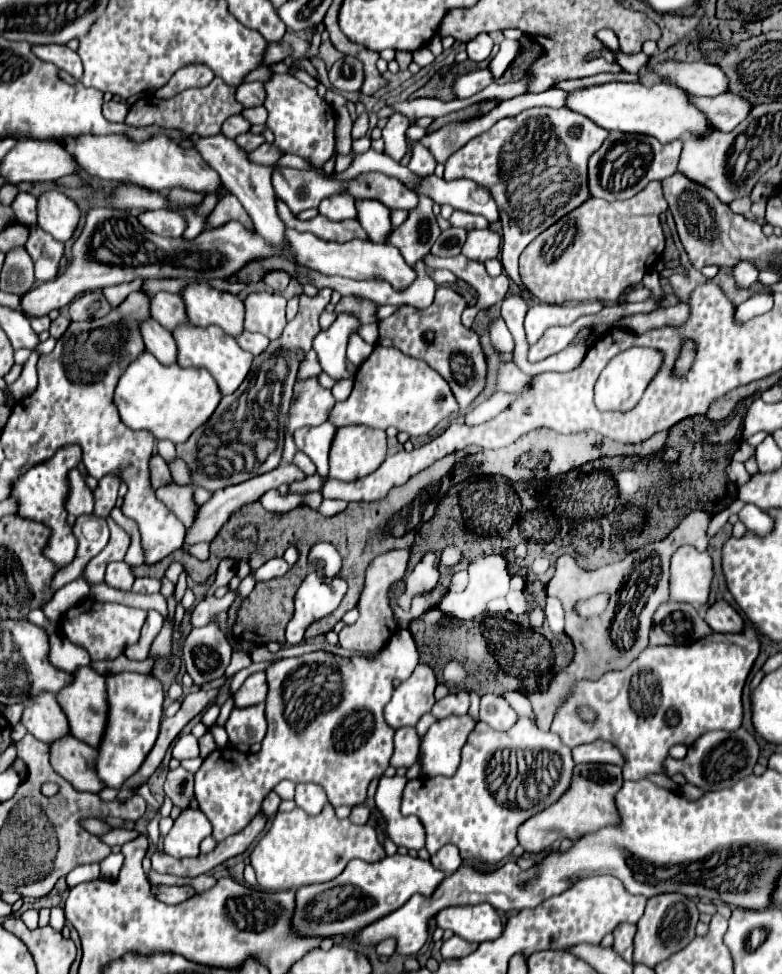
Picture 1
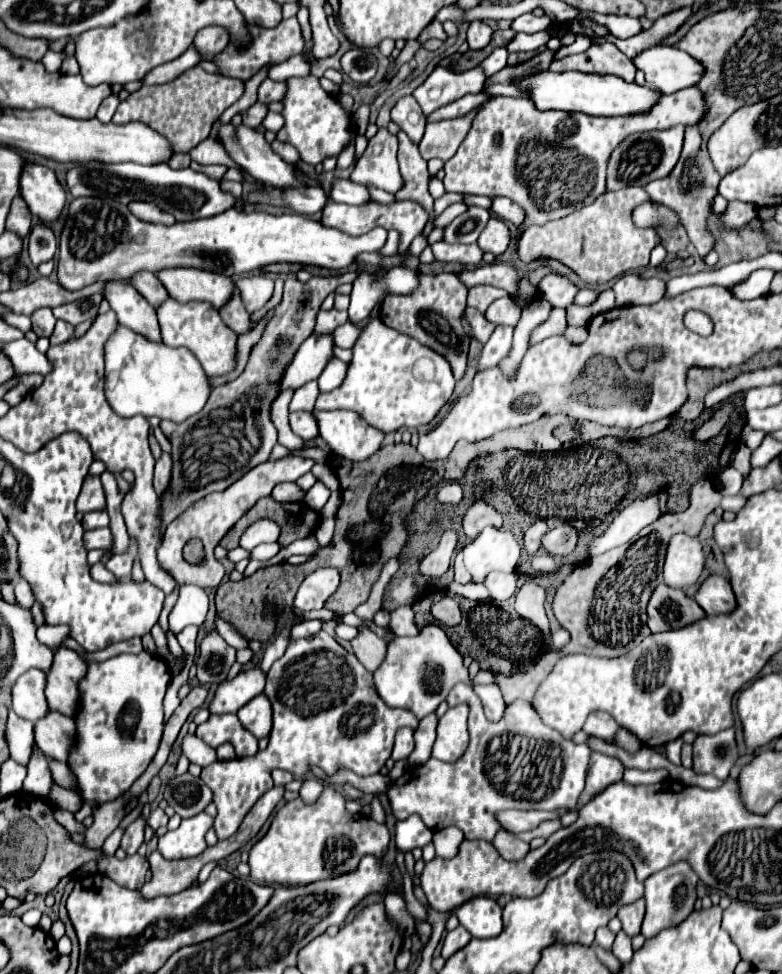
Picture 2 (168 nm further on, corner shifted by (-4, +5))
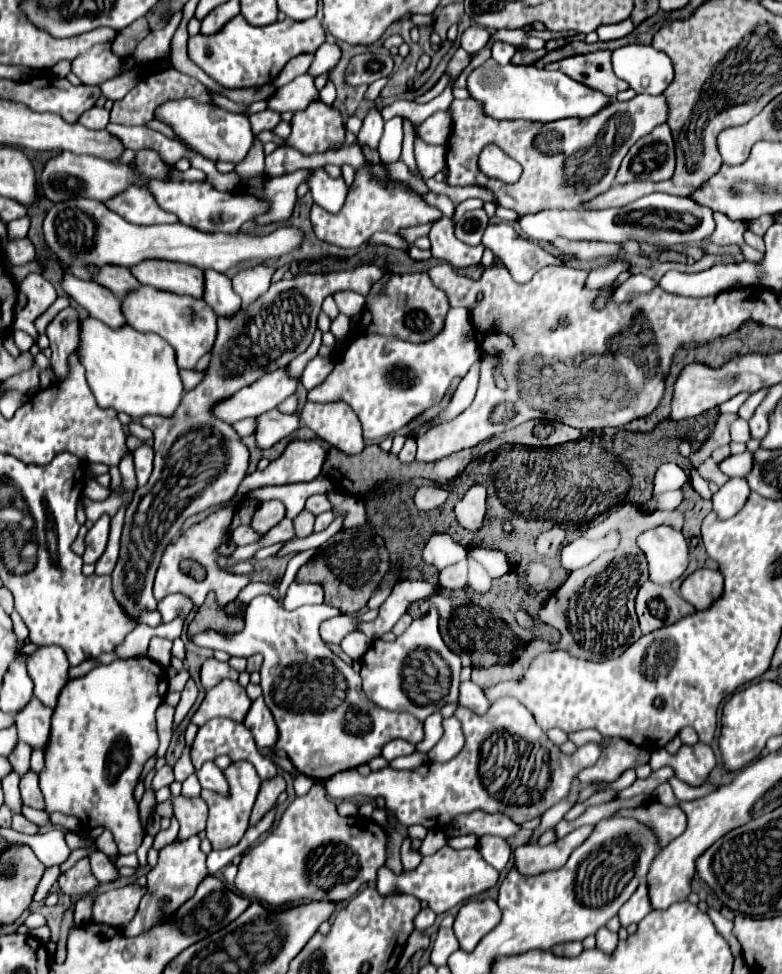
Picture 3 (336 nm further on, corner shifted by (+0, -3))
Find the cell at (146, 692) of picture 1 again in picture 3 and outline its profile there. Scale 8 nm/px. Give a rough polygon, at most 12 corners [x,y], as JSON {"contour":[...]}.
{"contour":[[114,660],[58,696],[40,790],[134,854],[166,670]]}

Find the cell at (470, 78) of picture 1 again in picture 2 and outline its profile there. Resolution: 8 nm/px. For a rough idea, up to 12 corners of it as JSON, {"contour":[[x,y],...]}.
{"contour":[[496,48],[480,66],[486,76],[506,66],[508,50]]}

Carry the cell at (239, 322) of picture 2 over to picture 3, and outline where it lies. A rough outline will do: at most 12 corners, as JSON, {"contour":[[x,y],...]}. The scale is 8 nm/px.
{"contour":[[206,270],[204,300],[216,316],[240,312],[226,274]]}

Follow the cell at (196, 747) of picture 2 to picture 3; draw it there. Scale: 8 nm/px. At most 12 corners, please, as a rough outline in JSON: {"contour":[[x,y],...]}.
{"contour":[[206,762],[194,774],[202,788],[226,792],[222,770]]}

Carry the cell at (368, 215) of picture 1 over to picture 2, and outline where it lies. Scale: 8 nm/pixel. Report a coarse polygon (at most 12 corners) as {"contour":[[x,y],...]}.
{"contour":[[336,178],[328,196],[350,206],[370,200],[366,186]]}

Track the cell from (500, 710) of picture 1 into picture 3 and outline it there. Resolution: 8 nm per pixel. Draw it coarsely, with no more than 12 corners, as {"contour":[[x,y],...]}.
{"contour":[[462,682],[460,700],[476,714],[490,708],[482,688],[474,682]]}

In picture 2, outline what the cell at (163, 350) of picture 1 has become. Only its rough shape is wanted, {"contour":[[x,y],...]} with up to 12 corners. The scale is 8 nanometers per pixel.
{"contour":[[108,280],[104,300],[118,324],[162,340],[154,306],[130,284]]}

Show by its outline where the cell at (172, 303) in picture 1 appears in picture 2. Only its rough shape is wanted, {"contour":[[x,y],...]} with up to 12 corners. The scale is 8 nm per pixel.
{"contour":[[136,272],[130,284],[156,308],[168,296],[150,272]]}

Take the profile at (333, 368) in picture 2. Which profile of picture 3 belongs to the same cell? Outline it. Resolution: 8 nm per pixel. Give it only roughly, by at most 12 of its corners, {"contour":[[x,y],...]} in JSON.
{"contour":[[310,360],[302,372],[304,388],[320,386],[330,376],[334,360]]}

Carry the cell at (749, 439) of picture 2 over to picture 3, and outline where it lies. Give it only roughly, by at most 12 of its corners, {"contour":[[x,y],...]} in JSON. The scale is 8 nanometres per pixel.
{"contour":[[738,418],[730,424],[732,442],[750,440],[748,422]]}

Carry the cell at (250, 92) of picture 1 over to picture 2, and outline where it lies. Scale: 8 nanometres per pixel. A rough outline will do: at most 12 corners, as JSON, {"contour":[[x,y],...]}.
{"contour":[[266,78],[258,88],[258,102],[284,100],[286,80]]}

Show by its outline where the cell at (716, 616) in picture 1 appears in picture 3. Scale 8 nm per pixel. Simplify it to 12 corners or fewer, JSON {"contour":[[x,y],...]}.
{"contour":[[696,570],[680,588],[696,610],[722,596],[722,574]]}

